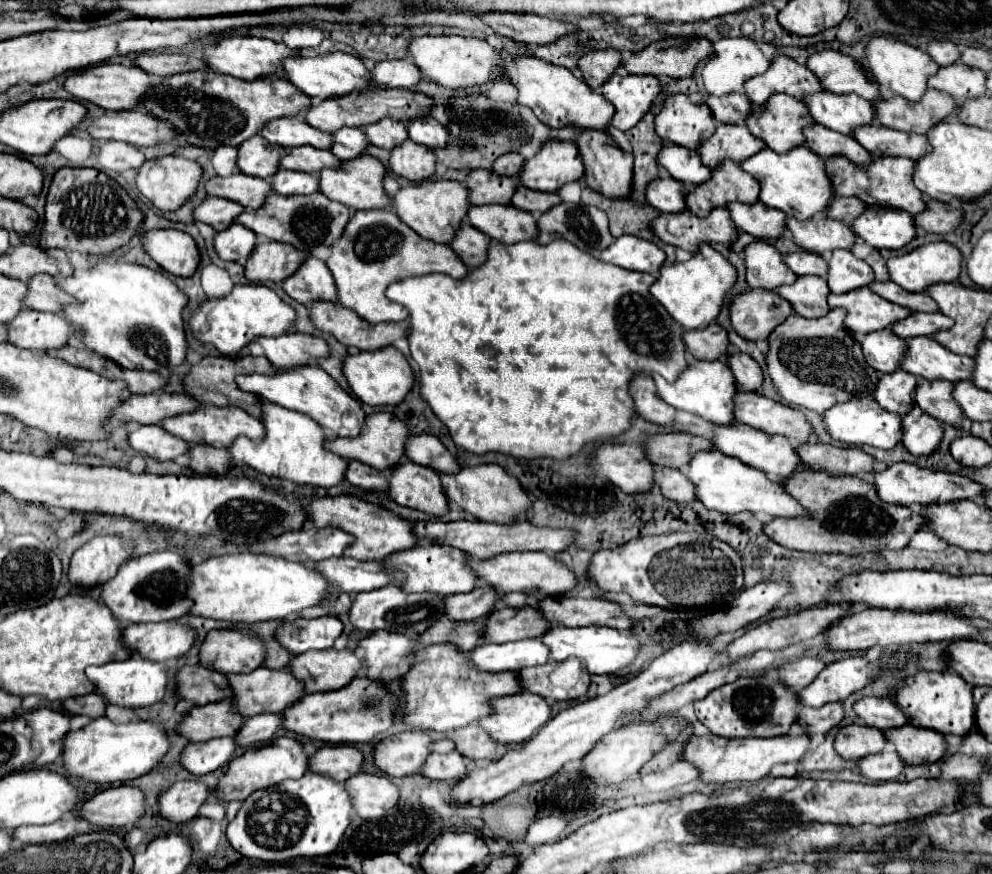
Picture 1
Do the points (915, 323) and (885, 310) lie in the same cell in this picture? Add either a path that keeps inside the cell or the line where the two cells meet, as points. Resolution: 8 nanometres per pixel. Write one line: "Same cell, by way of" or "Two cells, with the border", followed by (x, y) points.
Two cells, with the border (889, 328), (893, 323), (895, 323), (895, 321), (906, 319), (912, 312)

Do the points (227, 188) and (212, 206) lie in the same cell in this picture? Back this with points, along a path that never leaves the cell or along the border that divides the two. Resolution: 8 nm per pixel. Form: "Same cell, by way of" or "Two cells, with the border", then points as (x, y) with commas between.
Two cells, with the border (209, 196), (220, 197), (223, 199), (228, 199), (229, 201), (235, 201), (235, 203), (239, 203), (239, 205), (245, 207), (245, 210)

